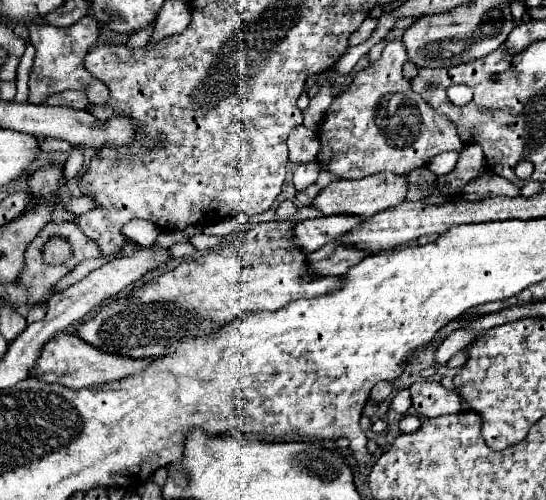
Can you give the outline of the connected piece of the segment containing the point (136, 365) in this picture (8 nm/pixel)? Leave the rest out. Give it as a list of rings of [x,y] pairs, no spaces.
[[[59,332],[45,344],[39,362],[33,368],[33,376],[37,376],[43,382],[57,382],[73,390],[81,388],[93,388],[93,386],[103,386],[115,380],[123,380],[135,374],[145,372],[151,366],[151,358],[129,358],[129,356],[119,356],[119,354],[109,354],[103,352],[85,340],[81,340],[77,334],[69,332]]]

